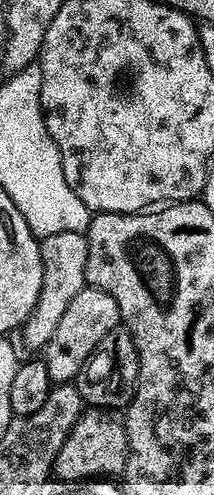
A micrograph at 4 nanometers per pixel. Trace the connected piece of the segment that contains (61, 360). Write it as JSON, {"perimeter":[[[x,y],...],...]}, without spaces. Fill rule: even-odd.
{"perimeter":[[[87,285],[83,287],[78,297],[70,301],[62,322],[58,329],[54,329],[54,337],[50,337],[50,341],[42,349],[42,358],[53,384],[72,383],[102,341],[102,337],[106,337],[106,333],[118,326],[121,326],[118,301],[114,301],[114,297],[110,297],[110,293],[102,289]]]}

